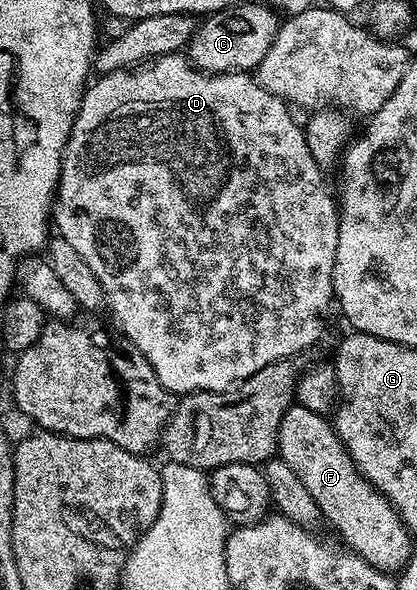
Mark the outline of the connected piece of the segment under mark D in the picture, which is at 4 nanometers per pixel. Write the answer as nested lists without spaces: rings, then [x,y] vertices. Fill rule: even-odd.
[[[182,53],[166,54],[160,58],[153,58],[146,64],[140,64],[129,70],[114,70],[111,74],[105,74],[96,77],[96,79],[96,82],[94,79],[84,89],[83,96],[79,99],[79,110],[75,114],[75,123],[71,129],[69,140],[63,149],[57,201],[53,206],[53,226],[54,229],[55,226],[59,229],[56,230],[58,237],[69,240],[69,244],[73,244],[73,248],[77,248],[77,252],[85,259],[85,264],[89,264],[89,268],[93,268],[93,276],[97,276],[97,280],[101,280],[103,297],[109,310],[111,306],[112,316],[119,321],[119,326],[123,329],[124,336],[131,341],[128,343],[134,349],[139,350],[141,356],[145,356],[145,360],[149,360],[153,372],[157,372],[157,380],[161,380],[161,384],[165,384],[165,388],[176,396],[195,394],[199,390],[222,392],[223,390],[230,390],[231,387],[239,385],[240,382],[244,382],[246,378],[253,376],[253,372],[261,372],[261,368],[265,368],[265,364],[273,364],[281,361],[283,358],[294,359],[296,356],[299,356],[295,354],[309,349],[322,336],[323,329],[327,326],[326,314],[333,310],[333,299],[335,296],[333,264],[337,260],[339,208],[336,195],[333,193],[333,190],[331,194],[326,180],[323,179],[323,174],[325,174],[324,167],[319,166],[317,160],[313,160],[313,152],[309,152],[309,144],[307,143],[304,127],[300,123],[298,126],[295,123],[294,116],[291,115],[293,113],[292,107],[275,94],[270,94],[250,73],[207,74],[204,70],[199,70],[193,65],[190,58]]]

